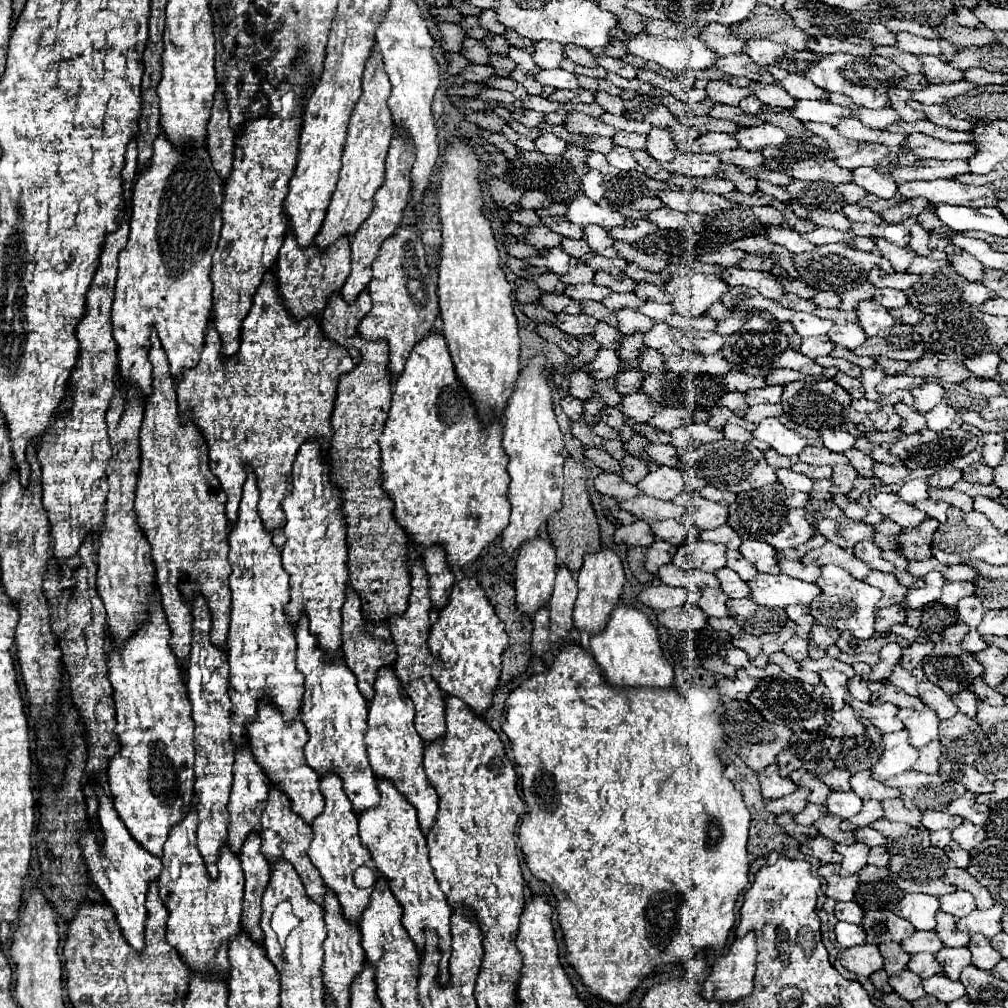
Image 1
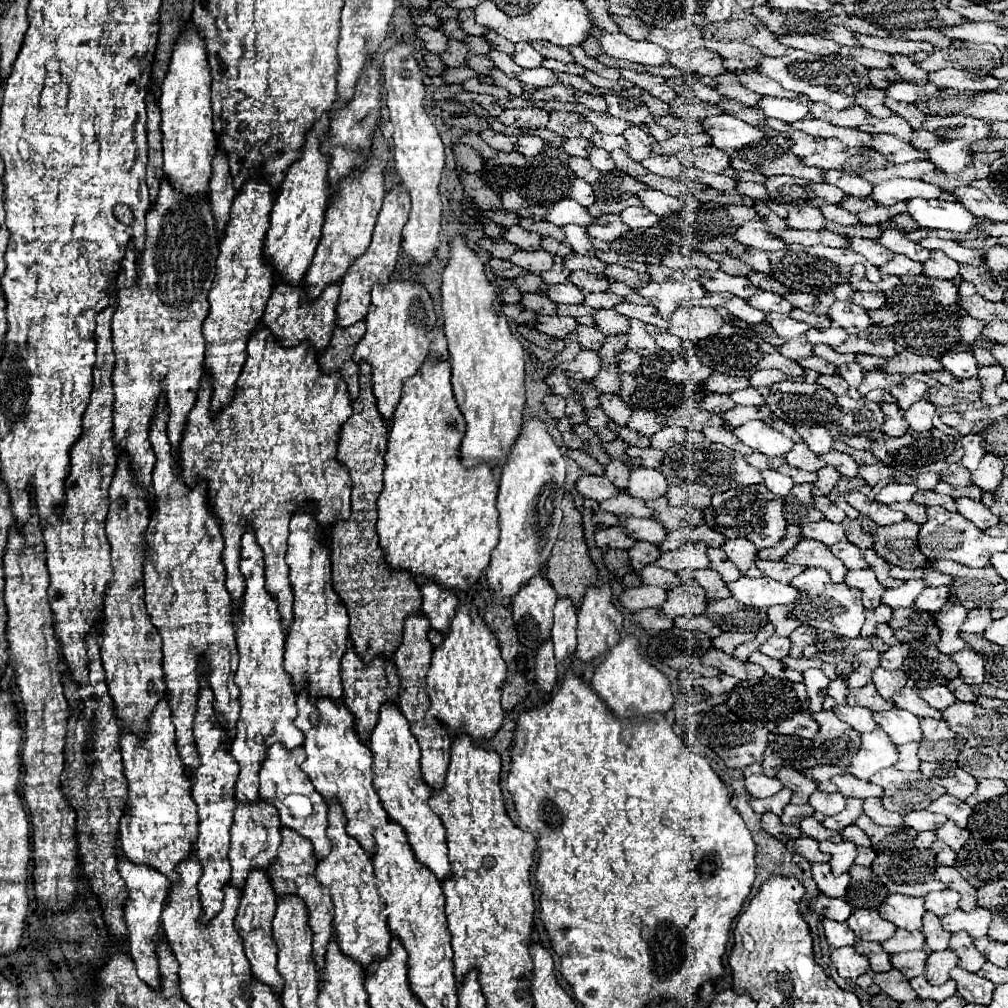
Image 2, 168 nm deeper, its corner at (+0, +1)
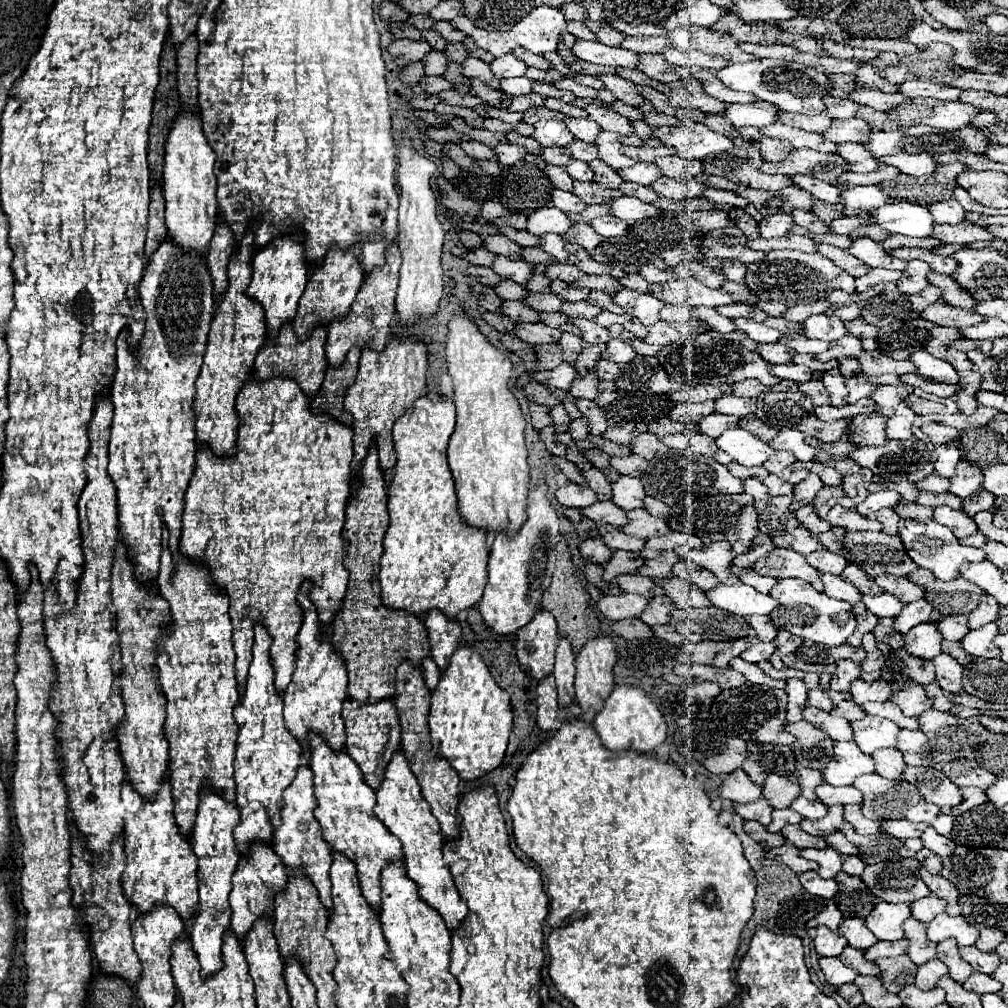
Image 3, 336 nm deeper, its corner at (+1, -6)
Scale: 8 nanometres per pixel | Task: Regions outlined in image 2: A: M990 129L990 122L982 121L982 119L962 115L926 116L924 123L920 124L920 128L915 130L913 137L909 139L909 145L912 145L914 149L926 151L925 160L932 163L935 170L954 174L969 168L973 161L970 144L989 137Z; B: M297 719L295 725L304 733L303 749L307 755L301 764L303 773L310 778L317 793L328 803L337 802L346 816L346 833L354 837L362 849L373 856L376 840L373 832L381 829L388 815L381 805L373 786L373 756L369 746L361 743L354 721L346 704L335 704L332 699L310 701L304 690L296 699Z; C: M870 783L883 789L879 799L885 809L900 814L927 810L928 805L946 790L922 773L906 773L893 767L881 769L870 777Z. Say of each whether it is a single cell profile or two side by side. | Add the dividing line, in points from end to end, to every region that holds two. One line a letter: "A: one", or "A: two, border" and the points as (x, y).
A: one
B: one
C: one

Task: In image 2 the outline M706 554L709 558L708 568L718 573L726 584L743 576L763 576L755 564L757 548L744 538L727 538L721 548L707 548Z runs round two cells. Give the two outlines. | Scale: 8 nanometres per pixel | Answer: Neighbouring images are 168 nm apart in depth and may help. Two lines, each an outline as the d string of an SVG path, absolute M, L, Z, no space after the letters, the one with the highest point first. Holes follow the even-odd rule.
M744 538L726 539L722 545L722 551L726 558L732 561L732 564L740 570L743 576L758 578L763 573L755 562L757 561L757 548Z
M707 548L706 554L709 558L708 568L718 573L726 584L743 577L740 570L732 564L732 561L726 558L726 554L723 553L722 548Z

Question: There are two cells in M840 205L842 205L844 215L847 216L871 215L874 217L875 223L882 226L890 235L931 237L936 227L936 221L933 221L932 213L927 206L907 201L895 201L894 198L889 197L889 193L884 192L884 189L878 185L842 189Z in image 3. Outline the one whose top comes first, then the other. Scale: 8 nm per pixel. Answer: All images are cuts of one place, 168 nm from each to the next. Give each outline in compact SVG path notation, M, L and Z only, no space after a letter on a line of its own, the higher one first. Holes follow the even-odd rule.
M878 185L842 189L841 203L844 215L865 216L885 204L896 202Z
M907 201L885 204L870 215L890 235L931 237L936 227L936 221L933 221L927 206Z

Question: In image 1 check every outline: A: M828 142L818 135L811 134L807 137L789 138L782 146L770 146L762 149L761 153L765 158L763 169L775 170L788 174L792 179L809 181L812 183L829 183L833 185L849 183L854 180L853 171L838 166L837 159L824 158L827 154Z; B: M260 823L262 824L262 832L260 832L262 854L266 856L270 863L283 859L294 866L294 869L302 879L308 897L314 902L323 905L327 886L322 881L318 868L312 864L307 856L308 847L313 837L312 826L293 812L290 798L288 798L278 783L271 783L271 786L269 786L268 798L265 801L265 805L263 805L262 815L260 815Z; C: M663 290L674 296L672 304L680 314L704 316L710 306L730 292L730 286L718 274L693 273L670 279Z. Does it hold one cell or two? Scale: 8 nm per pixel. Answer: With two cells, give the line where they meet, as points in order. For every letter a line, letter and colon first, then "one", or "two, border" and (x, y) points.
A: one
B: one
C: one

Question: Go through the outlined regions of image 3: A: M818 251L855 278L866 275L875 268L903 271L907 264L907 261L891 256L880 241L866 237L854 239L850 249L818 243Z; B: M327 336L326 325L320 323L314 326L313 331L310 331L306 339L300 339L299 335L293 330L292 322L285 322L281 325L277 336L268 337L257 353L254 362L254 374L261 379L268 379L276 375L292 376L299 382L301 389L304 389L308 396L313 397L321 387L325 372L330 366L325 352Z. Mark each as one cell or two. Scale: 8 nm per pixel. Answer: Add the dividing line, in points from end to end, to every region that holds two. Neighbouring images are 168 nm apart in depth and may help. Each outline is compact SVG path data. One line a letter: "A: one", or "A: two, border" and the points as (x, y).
A: two, border (850, 249), (854, 255), (872, 268)
B: one

